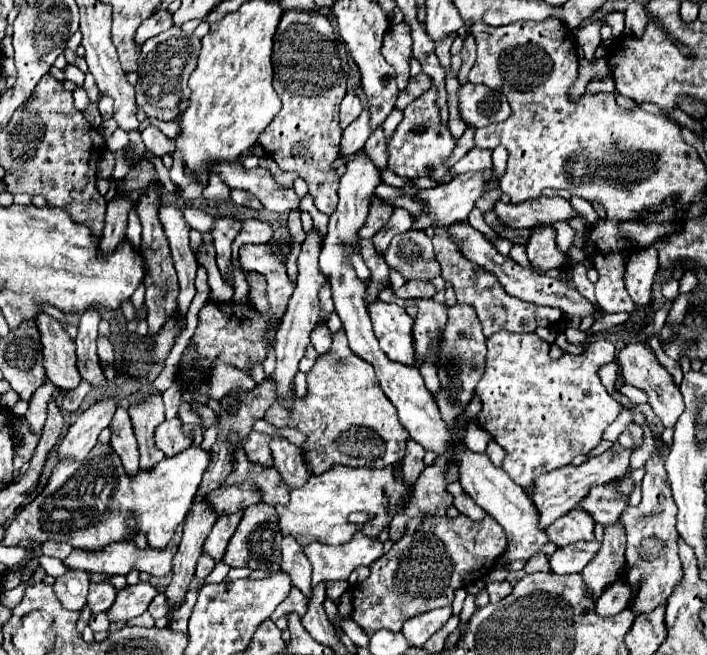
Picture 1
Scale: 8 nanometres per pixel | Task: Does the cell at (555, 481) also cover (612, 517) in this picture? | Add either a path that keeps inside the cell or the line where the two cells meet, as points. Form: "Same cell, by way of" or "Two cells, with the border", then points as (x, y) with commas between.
Two cells, with the border (578, 508), (579, 503), (589, 493), (591, 487), (604, 486), (614, 482), (614, 480), (622, 479)

